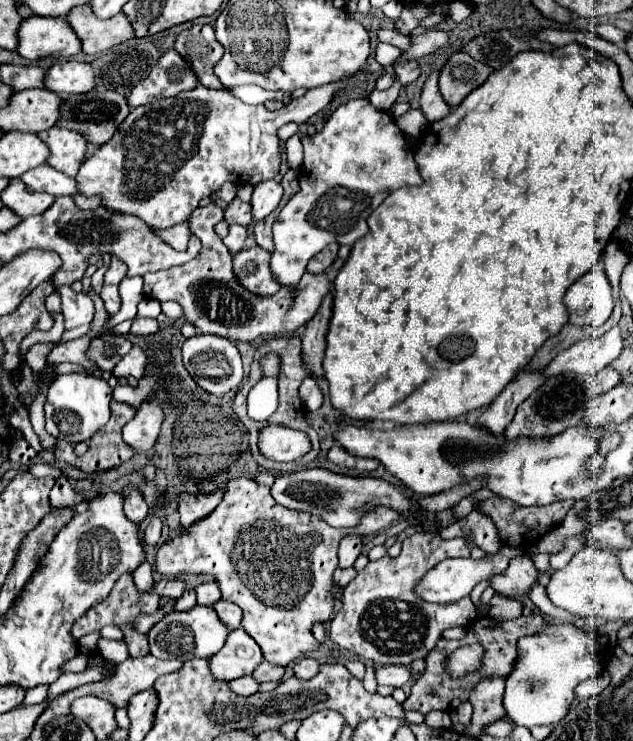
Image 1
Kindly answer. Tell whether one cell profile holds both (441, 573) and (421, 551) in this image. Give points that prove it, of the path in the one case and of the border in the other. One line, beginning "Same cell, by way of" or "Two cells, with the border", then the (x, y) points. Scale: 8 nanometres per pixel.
Two cells, with the border (463, 556), (461, 558), (445, 559), (437, 563), (418, 582), (416, 587)

